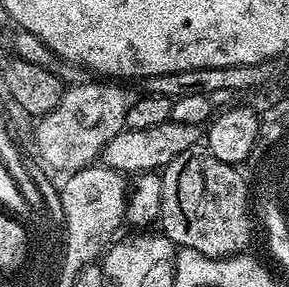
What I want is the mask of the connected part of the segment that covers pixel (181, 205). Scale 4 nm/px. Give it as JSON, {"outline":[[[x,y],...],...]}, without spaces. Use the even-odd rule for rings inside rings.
{"outline":[[[197,145],[184,151],[183,154],[178,155],[162,171],[162,189],[161,189],[161,215],[159,217],[162,233],[173,242],[176,247],[192,249],[198,251],[201,255],[211,257],[212,259],[219,259],[225,257],[235,257],[238,254],[245,254],[250,248],[250,236],[253,235],[254,229],[256,230],[255,222],[252,220],[252,202],[251,190],[248,188],[248,181],[245,176],[242,177],[238,174],[239,170],[230,164],[224,163],[220,159],[216,159],[205,146]]]}

